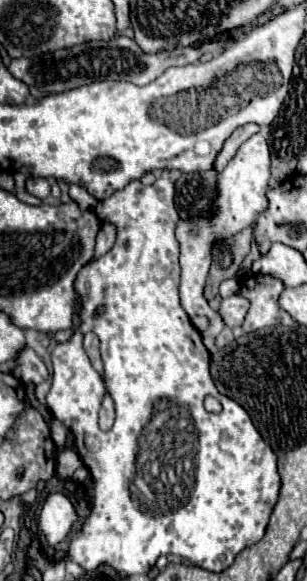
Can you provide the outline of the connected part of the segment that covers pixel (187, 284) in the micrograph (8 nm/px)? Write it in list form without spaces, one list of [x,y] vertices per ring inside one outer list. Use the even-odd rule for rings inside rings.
[[[253,134],[249,140],[241,144],[235,158],[227,164],[227,168],[219,174],[219,194],[213,202],[215,214],[211,218],[193,218],[193,220],[179,220],[177,224],[177,240],[181,244],[181,286],[179,286],[179,298],[181,306],[187,312],[189,318],[201,314],[207,318],[213,318],[213,310],[209,308],[203,288],[205,278],[209,272],[209,260],[211,260],[211,246],[219,238],[229,238],[243,228],[255,224],[257,216],[267,208],[267,182],[269,182],[269,148],[263,134]]]

